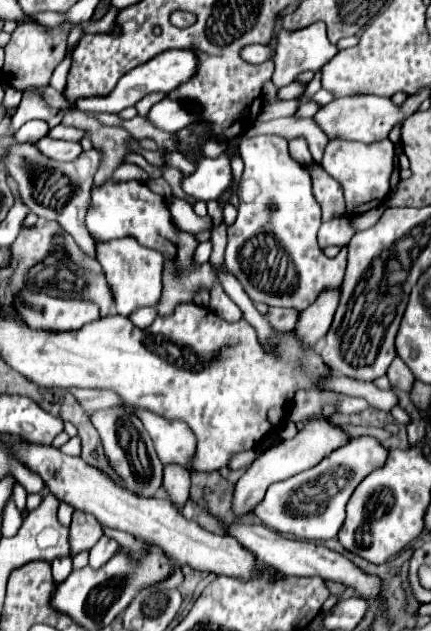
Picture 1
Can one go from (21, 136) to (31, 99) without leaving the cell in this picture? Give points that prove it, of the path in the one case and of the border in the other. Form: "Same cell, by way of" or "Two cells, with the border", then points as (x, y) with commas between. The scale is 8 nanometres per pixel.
Two cells, with the border (14, 136), (16, 135), (16, 132), (18, 132), (18, 130), (26, 122), (34, 121), (37, 119), (47, 122), (49, 129)

